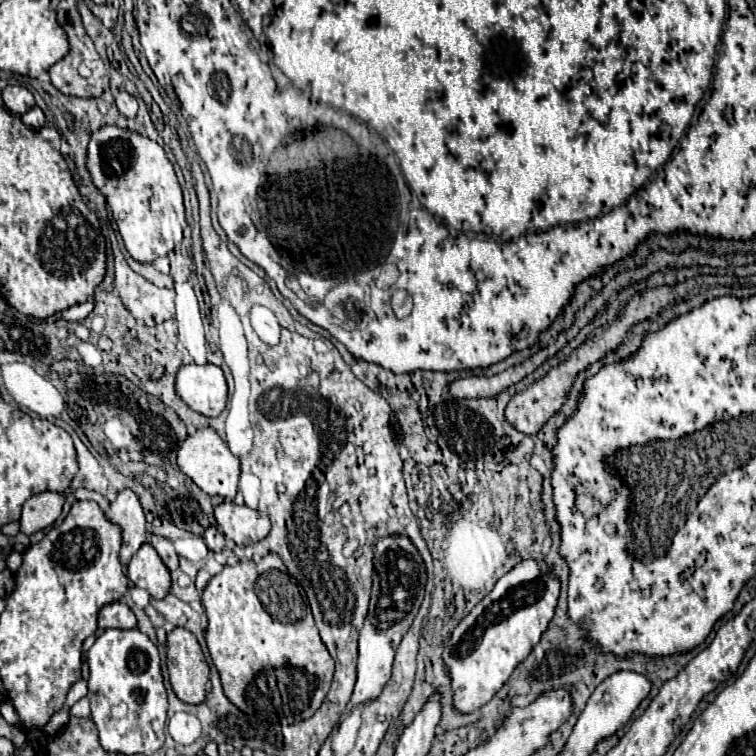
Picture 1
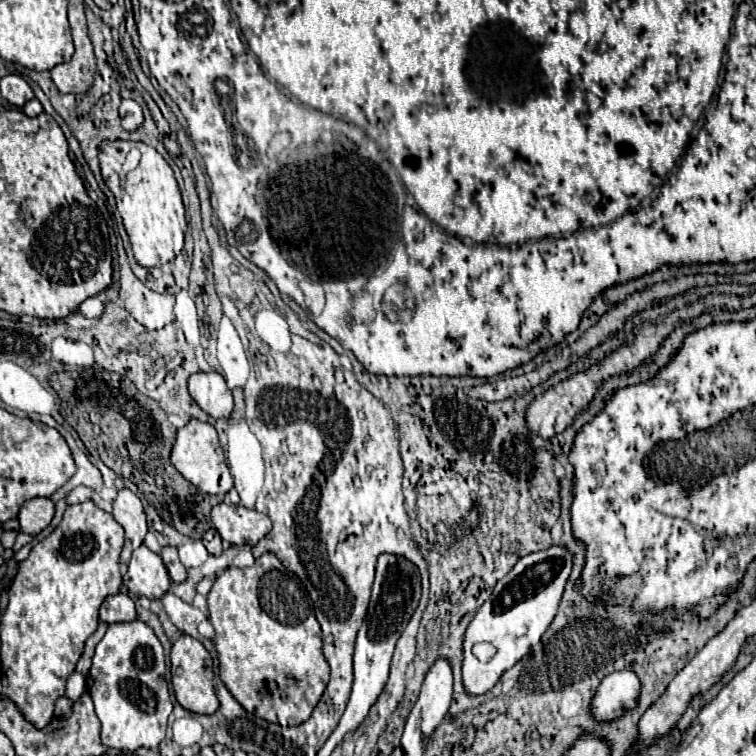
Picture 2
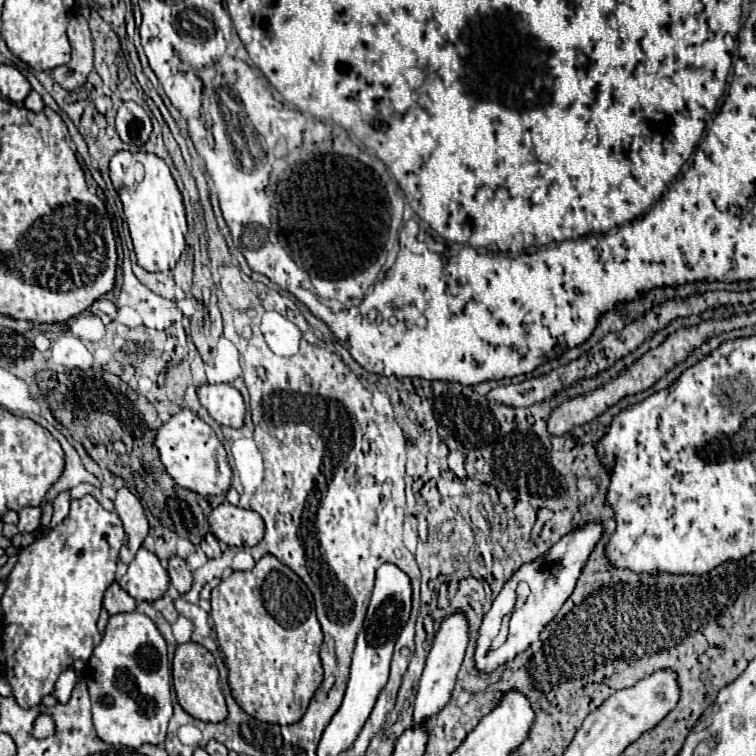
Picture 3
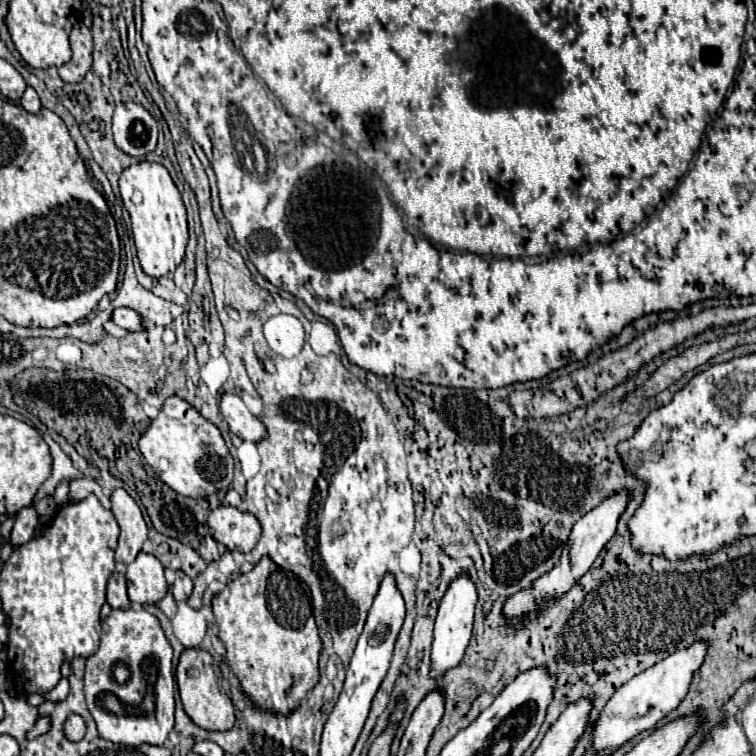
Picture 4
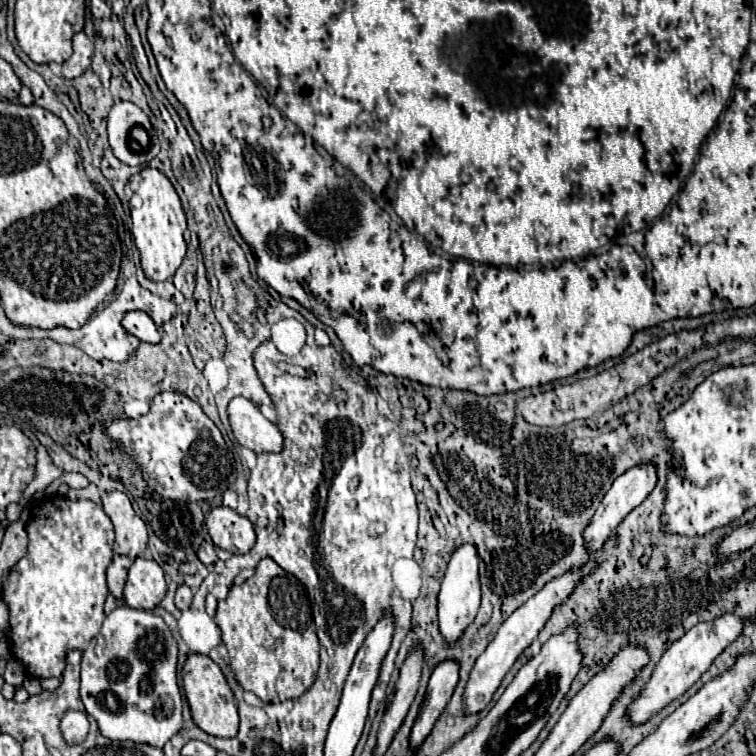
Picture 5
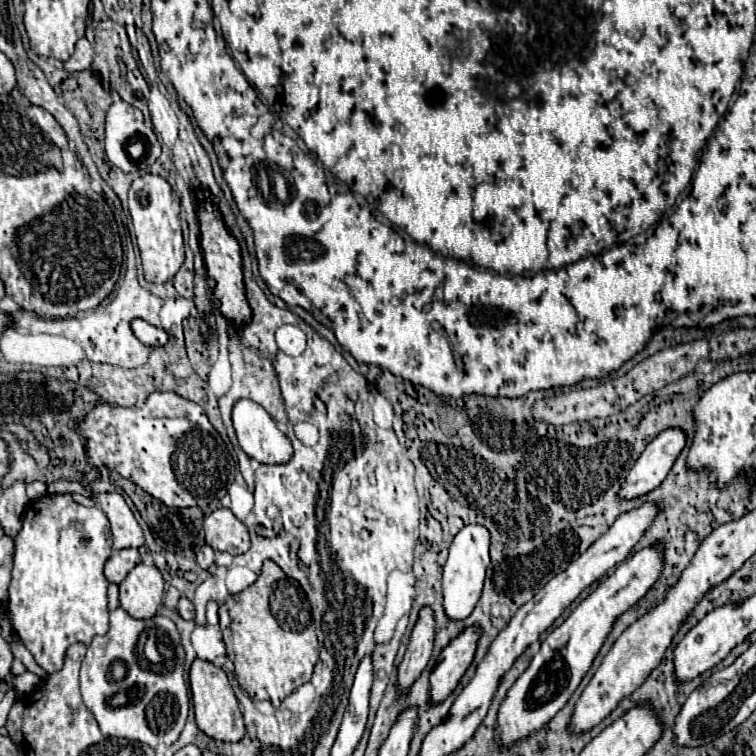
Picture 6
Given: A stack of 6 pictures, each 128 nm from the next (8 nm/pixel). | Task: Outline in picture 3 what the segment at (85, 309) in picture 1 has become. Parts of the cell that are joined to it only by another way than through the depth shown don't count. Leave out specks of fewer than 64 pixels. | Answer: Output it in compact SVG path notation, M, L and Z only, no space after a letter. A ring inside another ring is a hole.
M98 300L98 302L94 302L92 304L92 308L90 308L98 318L102 318L102 322L104 324L110 324L112 320L116 320L116 316L118 316L118 308L116 308L116 304L114 302L110 302L110 300Z

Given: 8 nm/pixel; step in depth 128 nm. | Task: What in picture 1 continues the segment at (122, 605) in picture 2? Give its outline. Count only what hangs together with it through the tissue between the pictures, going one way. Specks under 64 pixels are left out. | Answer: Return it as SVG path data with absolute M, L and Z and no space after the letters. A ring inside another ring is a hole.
M116 600L106 604L100 614L98 614L98 626L108 630L108 628L120 628L120 630L128 630L136 626L136 616L134 612L128 608L126 602Z

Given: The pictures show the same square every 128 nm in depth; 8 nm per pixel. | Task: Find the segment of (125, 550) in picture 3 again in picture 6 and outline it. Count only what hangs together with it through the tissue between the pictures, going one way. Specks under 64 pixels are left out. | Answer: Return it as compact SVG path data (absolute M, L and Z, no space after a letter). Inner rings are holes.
M93 492L95 503L98 508L108 516L112 526L112 546L116 550L122 548L140 548L144 544L142 528L138 526L132 510L124 502L124 498L116 492L96 493Z

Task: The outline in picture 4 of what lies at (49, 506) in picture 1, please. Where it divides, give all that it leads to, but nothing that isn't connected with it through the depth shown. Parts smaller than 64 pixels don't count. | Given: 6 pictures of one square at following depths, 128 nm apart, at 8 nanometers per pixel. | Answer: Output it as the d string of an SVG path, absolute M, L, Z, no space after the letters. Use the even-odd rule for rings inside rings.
M34 506L22 508L16 514L16 522L14 522L14 528L10 532L10 544L14 548L18 548L18 546L26 544L28 540L32 540L34 532L36 532L36 526L38 526L38 514L36 514Z

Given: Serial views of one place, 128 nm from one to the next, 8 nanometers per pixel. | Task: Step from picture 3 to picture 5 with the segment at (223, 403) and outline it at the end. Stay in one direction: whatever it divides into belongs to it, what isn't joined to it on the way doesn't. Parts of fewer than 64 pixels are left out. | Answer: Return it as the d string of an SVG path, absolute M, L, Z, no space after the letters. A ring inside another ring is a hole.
M236 396L228 404L228 418L232 434L238 444L250 448L256 454L264 452L282 452L284 436L276 424L266 420L260 408L242 396Z

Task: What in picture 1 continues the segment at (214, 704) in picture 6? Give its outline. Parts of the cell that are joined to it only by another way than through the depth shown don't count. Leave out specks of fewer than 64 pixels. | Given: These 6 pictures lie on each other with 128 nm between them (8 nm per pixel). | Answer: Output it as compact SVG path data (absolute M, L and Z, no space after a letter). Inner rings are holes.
M184 628L168 632L168 674L172 690L182 702L202 704L206 700L210 666L196 636Z

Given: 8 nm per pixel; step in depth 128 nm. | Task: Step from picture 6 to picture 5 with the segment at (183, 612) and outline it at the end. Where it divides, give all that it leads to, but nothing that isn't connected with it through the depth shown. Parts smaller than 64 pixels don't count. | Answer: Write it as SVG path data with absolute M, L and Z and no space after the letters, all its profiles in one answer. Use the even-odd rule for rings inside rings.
M178 586L174 602L176 602L178 610L182 610L182 612L184 612L184 610L188 610L188 608L190 608L190 604L192 604L192 590L190 590L188 586Z

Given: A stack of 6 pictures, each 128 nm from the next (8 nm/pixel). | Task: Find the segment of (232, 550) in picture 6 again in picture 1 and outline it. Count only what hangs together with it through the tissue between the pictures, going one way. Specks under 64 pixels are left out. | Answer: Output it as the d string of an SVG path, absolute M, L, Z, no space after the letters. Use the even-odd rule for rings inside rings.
M222 502L214 508L214 518L222 534L234 540L238 546L246 546L250 542L258 542L268 536L270 520L266 514L252 510L248 506Z

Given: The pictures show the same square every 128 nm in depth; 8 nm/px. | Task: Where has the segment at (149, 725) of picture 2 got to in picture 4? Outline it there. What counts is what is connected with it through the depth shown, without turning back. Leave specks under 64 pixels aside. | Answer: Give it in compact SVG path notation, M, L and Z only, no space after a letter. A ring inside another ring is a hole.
M112 610L102 622L102 636L98 650L86 658L84 674L86 704L96 720L98 732L104 740L140 746L156 744L162 746L174 728L174 668L172 668L172 646L164 636L160 620L146 610Z

